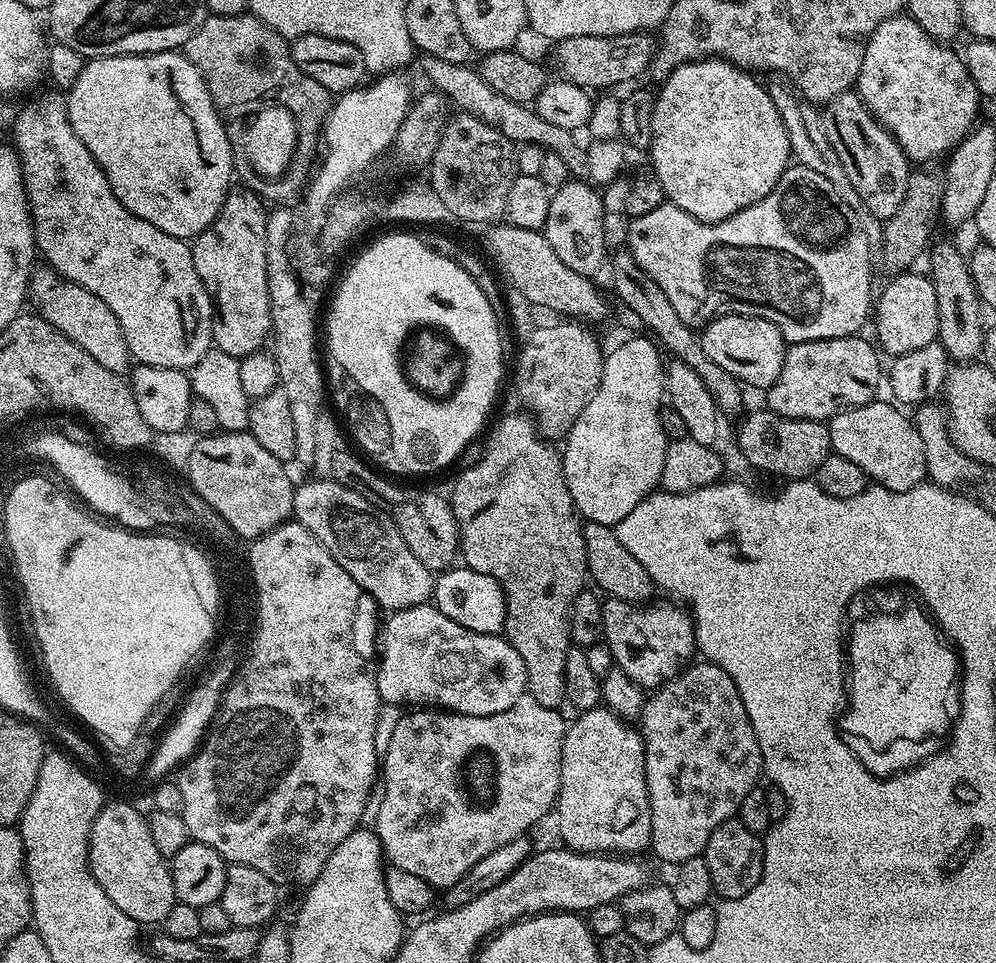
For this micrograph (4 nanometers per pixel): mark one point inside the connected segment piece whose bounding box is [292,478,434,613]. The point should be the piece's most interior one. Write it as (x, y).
(363, 539)

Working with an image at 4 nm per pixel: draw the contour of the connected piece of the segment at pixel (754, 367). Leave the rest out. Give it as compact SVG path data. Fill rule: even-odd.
M729 312L727 316L719 316L704 325L699 337L706 358L710 358L710 362L718 362L718 366L722 366L722 370L741 385L753 384L760 390L767 390L782 370L786 341L778 326L774 326L774 322L766 322L766 318Z

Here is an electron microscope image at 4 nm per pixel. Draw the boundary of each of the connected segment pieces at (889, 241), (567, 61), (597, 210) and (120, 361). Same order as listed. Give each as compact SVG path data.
M937 168L937 170L918 171L915 169L909 173L906 188L906 198L902 198L902 206L898 206L897 212L895 212L889 220L883 221L884 239L886 243L883 245L882 253L884 252L884 264L889 268L889 273L899 274L909 271L909 269L915 265L912 263L914 263L920 255L922 255L921 257L925 255L926 249L929 247L930 241L933 239L932 219L934 219L935 216L937 219L940 197L944 192L945 174L943 169Z
M647 31L627 32L621 36L575 36L565 40L555 41L556 48L556 68L563 79L569 80L574 86L595 90L616 90L619 84L628 84L631 80L636 80L640 75L649 71L652 63L652 54L654 51L654 40L652 40Z
M569 179L568 183L555 189L550 202L550 214L542 229L551 249L571 270L587 277L595 277L595 272L606 264L604 231L602 230L602 202L600 192L583 179Z
M40 267L33 271L32 279L28 282L30 304L36 307L33 309L43 320L50 322L50 326L70 338L70 342L82 346L82 350L86 350L90 358L102 362L106 370L124 376L130 368L130 357L122 326L118 326L118 318L114 318L114 310L110 310L110 306L106 306L106 302L102 302L98 294L90 294L90 290L58 275L53 268Z

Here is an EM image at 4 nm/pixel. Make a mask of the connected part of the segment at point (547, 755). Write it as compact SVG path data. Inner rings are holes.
M525 694L520 696L518 702L514 702L514 706L510 706L508 710L489 716L462 716L449 714L444 710L412 710L401 715L404 728L400 728L400 732L394 732L391 735L390 744L382 752L382 785L385 788L385 794L374 825L376 836L380 839L380 847L390 861L391 867L401 868L410 874L418 874L418 878L422 878L422 882L429 884L433 890L443 890L458 882L458 878L465 876L470 866L474 866L474 862L482 862L482 858L498 850L498 846L531 833L531 828L547 812L549 815L553 811L556 795L560 793L562 742L566 731L566 720L563 720L560 714L557 709L542 706L542 702L534 702L532 696Z

